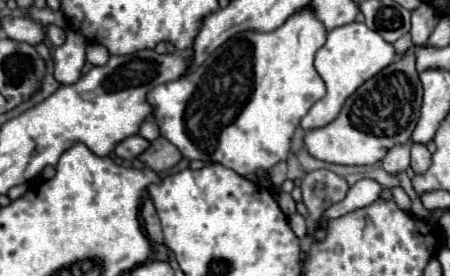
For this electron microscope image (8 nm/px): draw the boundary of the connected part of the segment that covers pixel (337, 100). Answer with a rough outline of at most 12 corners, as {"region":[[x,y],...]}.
{"region":[[364,23],[330,31],[314,61],[326,95],[300,121],[326,127],[396,49]]}

